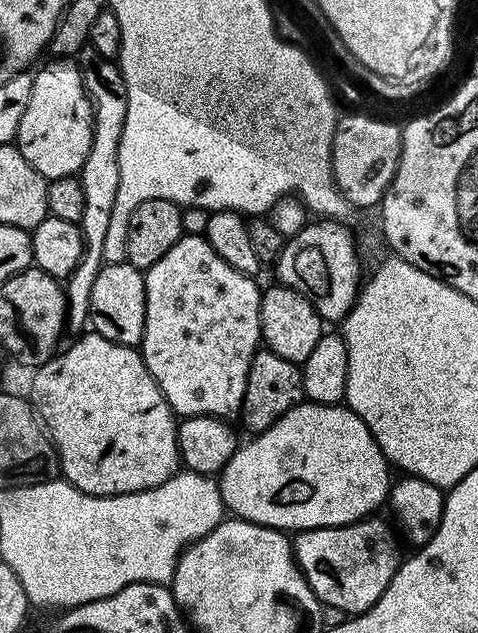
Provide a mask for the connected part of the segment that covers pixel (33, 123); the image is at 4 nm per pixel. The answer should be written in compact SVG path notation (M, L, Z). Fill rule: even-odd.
M49 59L41 70L33 73L31 100L17 132L17 150L39 175L54 181L80 174L83 163L87 163L92 138L93 108L83 87L80 64L73 59Z

